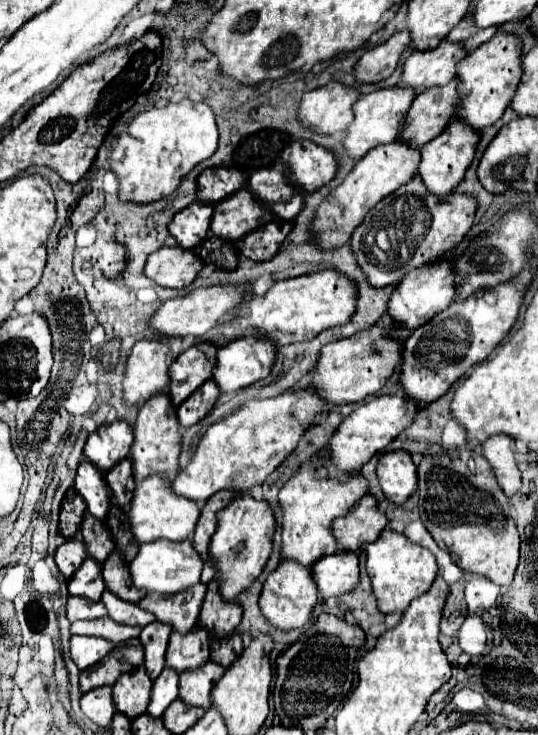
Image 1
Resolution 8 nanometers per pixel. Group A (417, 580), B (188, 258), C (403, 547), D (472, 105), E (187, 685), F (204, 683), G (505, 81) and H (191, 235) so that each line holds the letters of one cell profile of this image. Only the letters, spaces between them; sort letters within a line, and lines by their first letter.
A C
B
D G
E F
H

